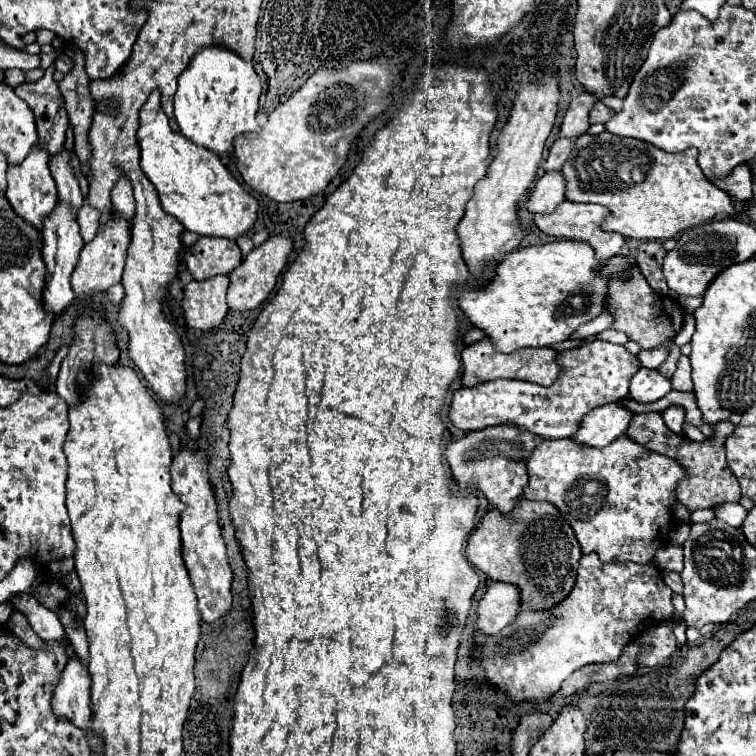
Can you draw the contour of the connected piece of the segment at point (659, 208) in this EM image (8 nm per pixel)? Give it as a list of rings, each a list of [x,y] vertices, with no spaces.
[[[611,133],[577,137],[563,165],[565,199],[573,203],[597,203],[611,211],[601,229],[621,233],[637,241],[665,241],[685,229],[733,215],[731,197],[709,183],[697,165],[697,149],[665,153],[629,137]]]

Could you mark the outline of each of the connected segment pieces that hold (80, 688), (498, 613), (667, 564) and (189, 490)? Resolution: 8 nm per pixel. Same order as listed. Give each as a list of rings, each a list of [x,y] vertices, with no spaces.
[[[71,657],[59,677],[59,683],[53,691],[53,713],[67,717],[75,727],[89,727],[89,675],[79,657]]]
[[[491,583],[477,607],[475,629],[493,635],[499,633],[505,625],[513,623],[521,609],[519,593],[515,585],[509,583]]]
[[[665,545],[655,553],[653,563],[657,563],[657,567],[661,571],[681,573],[681,569],[683,569],[683,549],[675,547],[675,545]]]
[[[183,451],[177,453],[173,459],[173,469],[171,469],[173,481],[175,481],[175,491],[179,499],[185,503],[187,511],[181,513],[179,517],[179,531],[181,531],[181,553],[183,553],[183,563],[189,573],[189,579],[193,583],[195,595],[199,599],[199,611],[201,619],[207,623],[217,621],[231,609],[231,567],[225,555],[225,543],[221,537],[219,529],[219,517],[217,517],[217,503],[213,497],[213,489],[209,485],[209,473],[207,473],[207,463],[205,463],[205,453],[199,451]]]

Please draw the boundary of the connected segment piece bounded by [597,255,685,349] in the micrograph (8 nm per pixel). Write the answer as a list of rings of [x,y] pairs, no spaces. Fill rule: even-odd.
[[[627,255],[611,257],[601,269],[597,271],[601,277],[607,277],[607,297],[605,297],[605,311],[613,315],[611,329],[623,331],[631,341],[635,341],[641,349],[657,349],[667,347],[683,325],[683,307],[671,299],[669,295],[661,295],[651,289],[645,281],[639,265],[635,259]]]

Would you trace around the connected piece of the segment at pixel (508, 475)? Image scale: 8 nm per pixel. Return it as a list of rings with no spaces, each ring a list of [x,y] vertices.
[[[513,425],[487,427],[483,431],[467,433],[459,441],[451,441],[443,455],[451,467],[453,479],[459,491],[475,493],[487,499],[487,509],[497,509],[499,513],[509,513],[515,505],[515,499],[521,495],[525,487],[525,457],[535,447],[535,439],[531,433],[519,431]]]

